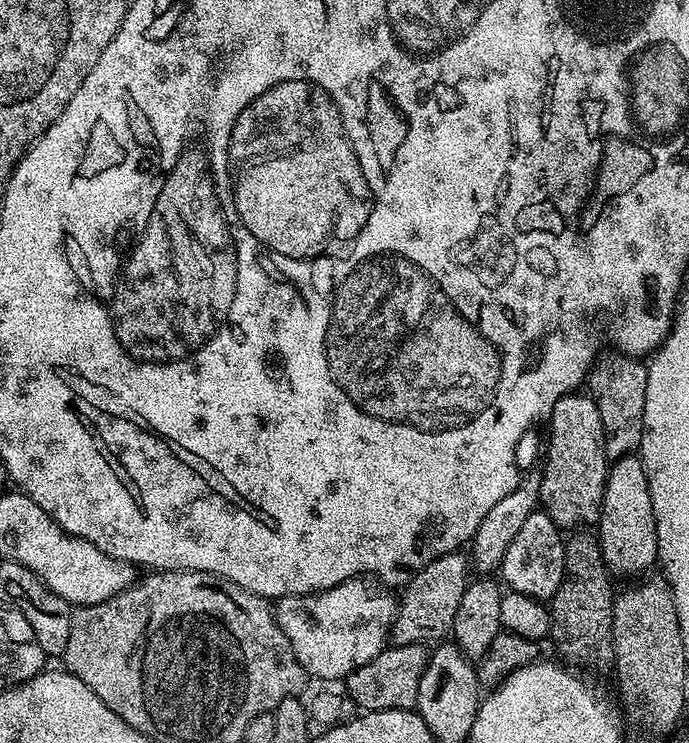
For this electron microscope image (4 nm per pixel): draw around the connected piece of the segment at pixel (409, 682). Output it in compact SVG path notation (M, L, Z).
M392 644L384 647L366 666L354 670L346 678L348 693L357 709L364 712L385 712L399 708L415 709L418 682L426 670L430 652L422 644Z

